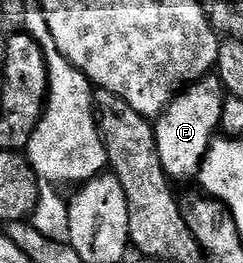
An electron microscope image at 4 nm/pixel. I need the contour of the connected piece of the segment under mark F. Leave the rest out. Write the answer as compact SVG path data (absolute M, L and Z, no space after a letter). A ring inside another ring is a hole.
M208 74L197 83L184 88L154 121L157 154L161 158L161 166L172 181L187 180L190 176L191 179L198 177L209 146L220 131L224 99L223 84L218 75Z

